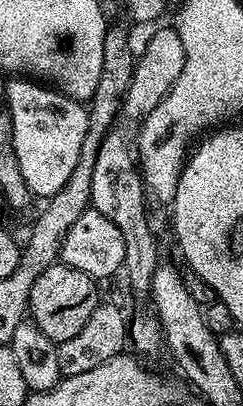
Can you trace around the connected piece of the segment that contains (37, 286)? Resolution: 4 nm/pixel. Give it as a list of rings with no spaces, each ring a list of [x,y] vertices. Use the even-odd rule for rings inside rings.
[[[62,263],[51,264],[34,282],[28,299],[28,312],[32,323],[46,334],[57,346],[65,344],[82,326],[86,326],[86,318],[94,314],[97,304],[101,303],[102,296],[97,281],[91,280],[82,270],[74,270]]]

